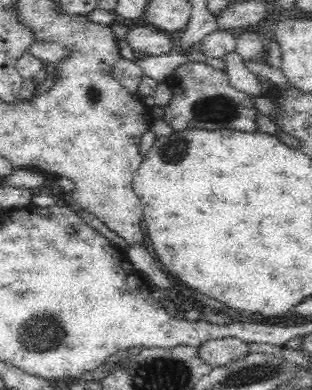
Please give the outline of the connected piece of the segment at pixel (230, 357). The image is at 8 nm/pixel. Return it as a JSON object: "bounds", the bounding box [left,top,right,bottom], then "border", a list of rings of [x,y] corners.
{"bounds":[199,338,251,367],"border":[[[236,338],[215,339],[199,347],[199,356],[212,367],[224,367],[251,354],[249,344]]]}

